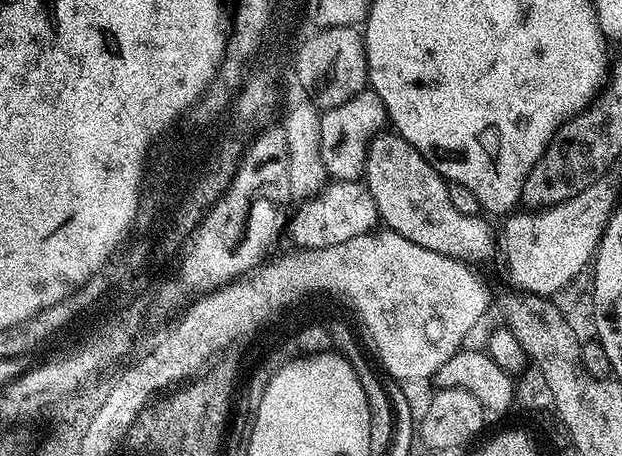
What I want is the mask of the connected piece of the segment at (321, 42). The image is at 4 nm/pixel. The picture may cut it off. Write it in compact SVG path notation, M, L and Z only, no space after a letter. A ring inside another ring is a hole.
M333 26L330 30L323 30L312 43L304 45L304 52L300 58L301 81L311 90L313 104L318 110L324 111L331 107L339 107L347 103L347 99L359 95L369 85L369 64L365 54L365 38L356 28L347 26Z

